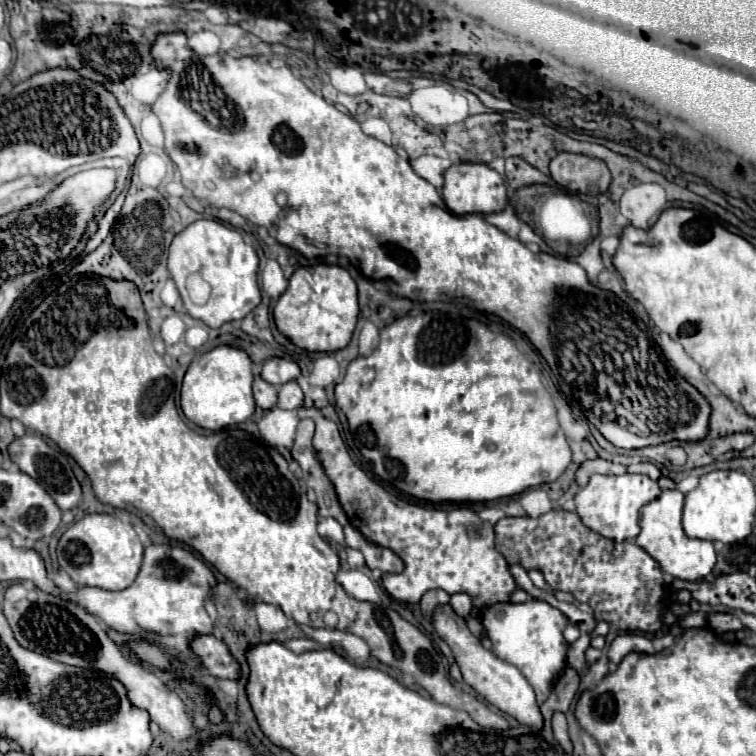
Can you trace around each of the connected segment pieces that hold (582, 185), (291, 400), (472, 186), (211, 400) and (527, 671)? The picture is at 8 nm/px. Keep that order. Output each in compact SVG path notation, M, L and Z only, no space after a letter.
M557 153L551 159L551 177L569 191L601 195L611 185L611 173L601 159L575 153Z
M295 381L283 383L279 387L279 399L277 399L277 407L279 409L287 409L293 411L303 403L303 391L299 389L299 385Z
M485 163L451 165L449 169L445 169L443 179L445 179L445 183L443 183L441 193L443 193L445 205L457 215L463 215L463 213L495 213L507 205L507 187L505 187L503 177Z
M221 345L211 349L209 353L195 359L183 379L181 385L181 409L185 417L209 431L217 431L241 421L251 419L255 413L255 399L251 393L253 371L251 359L245 351Z
M533 599L527 603L495 603L483 611L481 621L493 643L491 651L525 675L529 685L535 689L537 703L543 705L549 697L551 683L557 681L559 673L565 669L567 643L563 639L563 629L567 619L563 613L549 603Z

